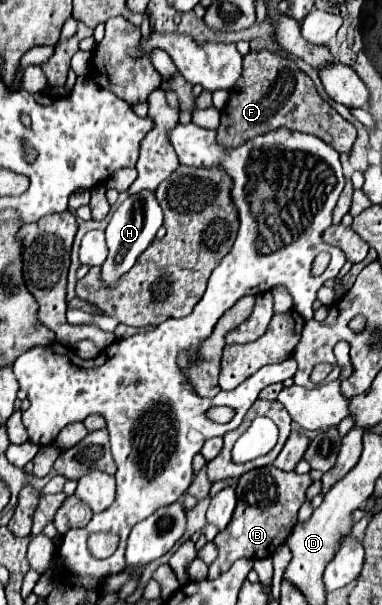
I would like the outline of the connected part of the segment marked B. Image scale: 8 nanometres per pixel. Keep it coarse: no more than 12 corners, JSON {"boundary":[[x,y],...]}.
{"boundary":[[273,465],[237,483],[219,531],[215,579],[283,545],[305,503],[309,475]]}

